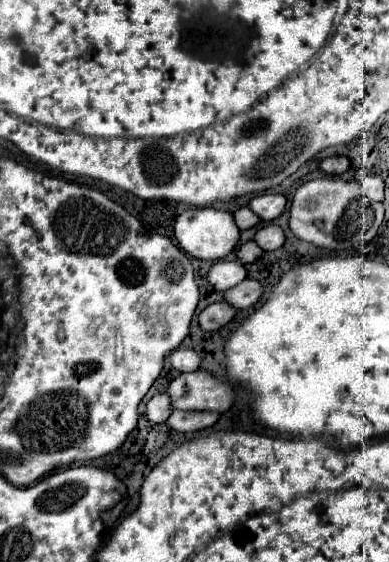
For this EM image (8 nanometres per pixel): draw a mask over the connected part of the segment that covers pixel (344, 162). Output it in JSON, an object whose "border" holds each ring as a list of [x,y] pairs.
{"border":[[[327,157],[321,161],[319,167],[327,175],[341,175],[349,169],[349,159],[347,157]]]}

